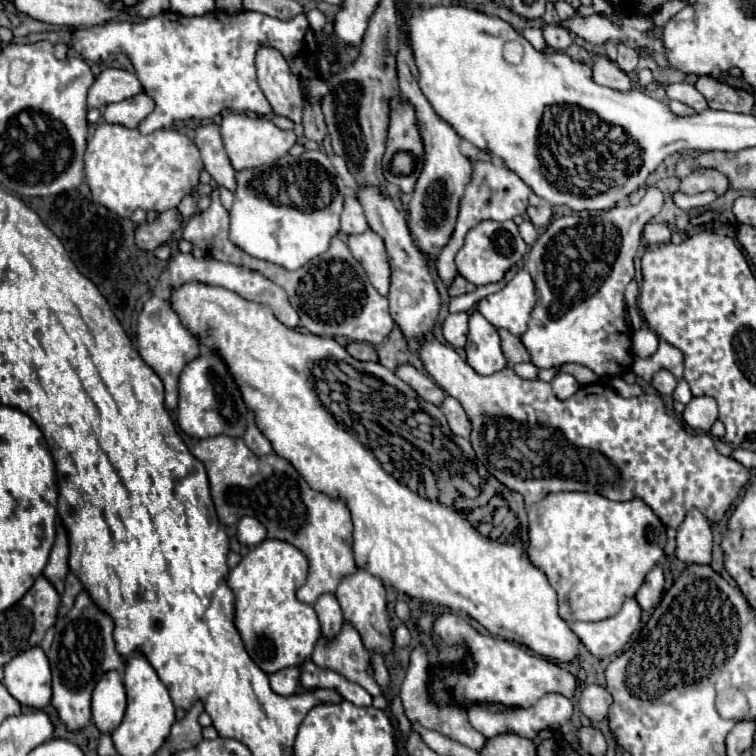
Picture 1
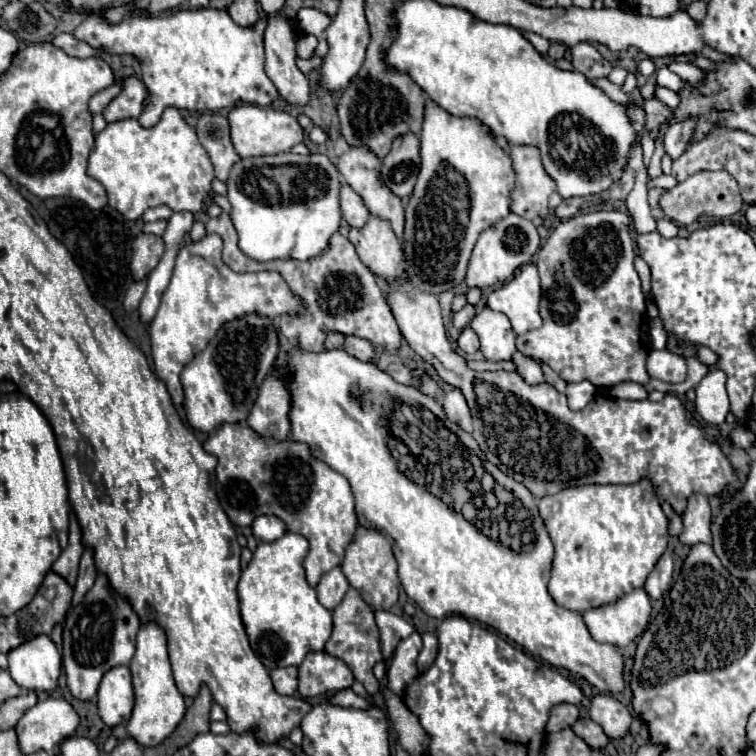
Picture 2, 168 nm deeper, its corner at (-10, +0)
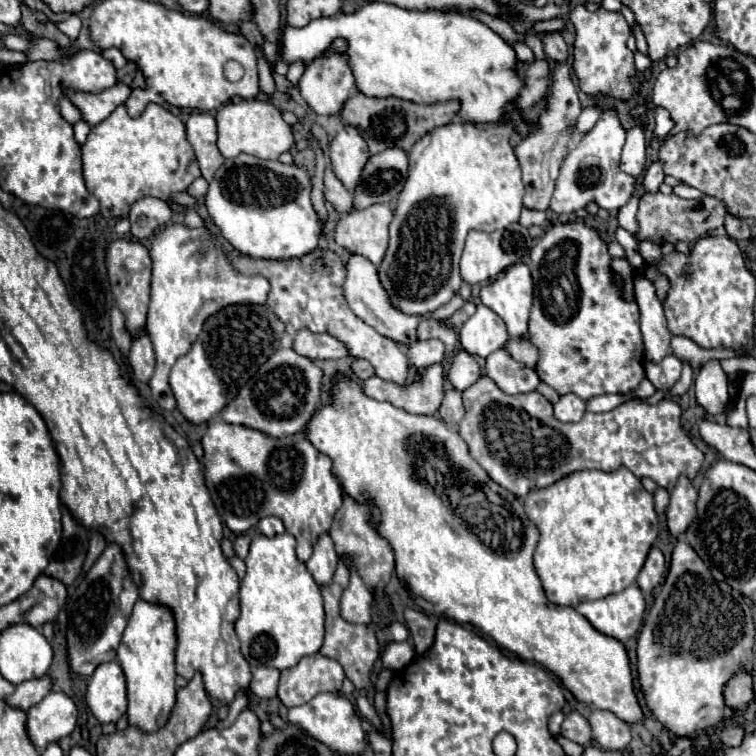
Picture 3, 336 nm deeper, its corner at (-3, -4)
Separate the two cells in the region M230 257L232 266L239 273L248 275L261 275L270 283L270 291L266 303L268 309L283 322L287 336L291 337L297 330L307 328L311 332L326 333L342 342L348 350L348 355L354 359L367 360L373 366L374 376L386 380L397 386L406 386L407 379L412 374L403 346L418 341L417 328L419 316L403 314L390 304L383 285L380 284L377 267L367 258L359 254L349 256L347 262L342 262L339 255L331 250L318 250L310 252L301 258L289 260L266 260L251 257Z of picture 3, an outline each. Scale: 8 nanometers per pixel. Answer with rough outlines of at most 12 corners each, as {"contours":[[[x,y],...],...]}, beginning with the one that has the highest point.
{"contours":[[[331,250],[301,258],[230,257],[270,283],[287,336],[307,328],[342,342],[374,376],[406,386],[403,346],[357,317]],[[351,253],[344,298],[357,317],[407,346],[421,318],[390,304],[375,264]]]}

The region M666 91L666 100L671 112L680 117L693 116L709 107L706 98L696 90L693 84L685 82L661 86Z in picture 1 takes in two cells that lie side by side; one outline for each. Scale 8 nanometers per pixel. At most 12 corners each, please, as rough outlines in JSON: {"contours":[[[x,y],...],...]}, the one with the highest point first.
{"contours":[[[693,84],[661,86],[666,100],[678,100],[696,113],[709,107]],[[667,100],[671,112],[687,117],[696,114],[694,109],[678,102]]]}

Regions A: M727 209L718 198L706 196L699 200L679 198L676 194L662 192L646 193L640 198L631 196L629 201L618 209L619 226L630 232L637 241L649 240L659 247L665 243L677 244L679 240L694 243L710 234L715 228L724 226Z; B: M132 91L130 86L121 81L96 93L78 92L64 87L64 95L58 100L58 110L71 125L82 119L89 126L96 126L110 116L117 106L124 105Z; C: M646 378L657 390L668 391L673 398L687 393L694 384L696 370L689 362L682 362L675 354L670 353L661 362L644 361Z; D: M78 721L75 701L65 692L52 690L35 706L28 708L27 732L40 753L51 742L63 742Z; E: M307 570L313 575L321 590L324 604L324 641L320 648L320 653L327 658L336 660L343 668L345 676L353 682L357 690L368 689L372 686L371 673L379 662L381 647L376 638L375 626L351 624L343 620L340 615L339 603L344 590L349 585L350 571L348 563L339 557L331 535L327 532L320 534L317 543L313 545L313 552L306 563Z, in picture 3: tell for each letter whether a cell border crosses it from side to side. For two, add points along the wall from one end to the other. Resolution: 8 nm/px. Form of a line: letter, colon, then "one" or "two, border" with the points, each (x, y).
A: two, border (639, 198), (635, 212), (637, 229), (634, 234)
B: two, border (63, 95), (78, 109), (82, 118)
C: two, border (682, 362), (678, 379), (667, 390)
D: one
E: two, border (341, 558), (337, 561), (331, 581), (320, 587)

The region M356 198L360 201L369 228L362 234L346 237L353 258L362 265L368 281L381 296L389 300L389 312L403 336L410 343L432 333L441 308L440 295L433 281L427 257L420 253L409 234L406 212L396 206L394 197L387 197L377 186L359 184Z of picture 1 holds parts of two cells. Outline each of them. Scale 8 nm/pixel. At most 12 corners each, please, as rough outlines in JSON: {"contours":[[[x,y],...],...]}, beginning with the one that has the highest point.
{"contours":[[[359,184],[369,228],[384,240],[389,312],[410,343],[432,333],[441,308],[406,212]],[[368,228],[348,235],[353,258],[387,297],[391,271],[384,240]]]}

